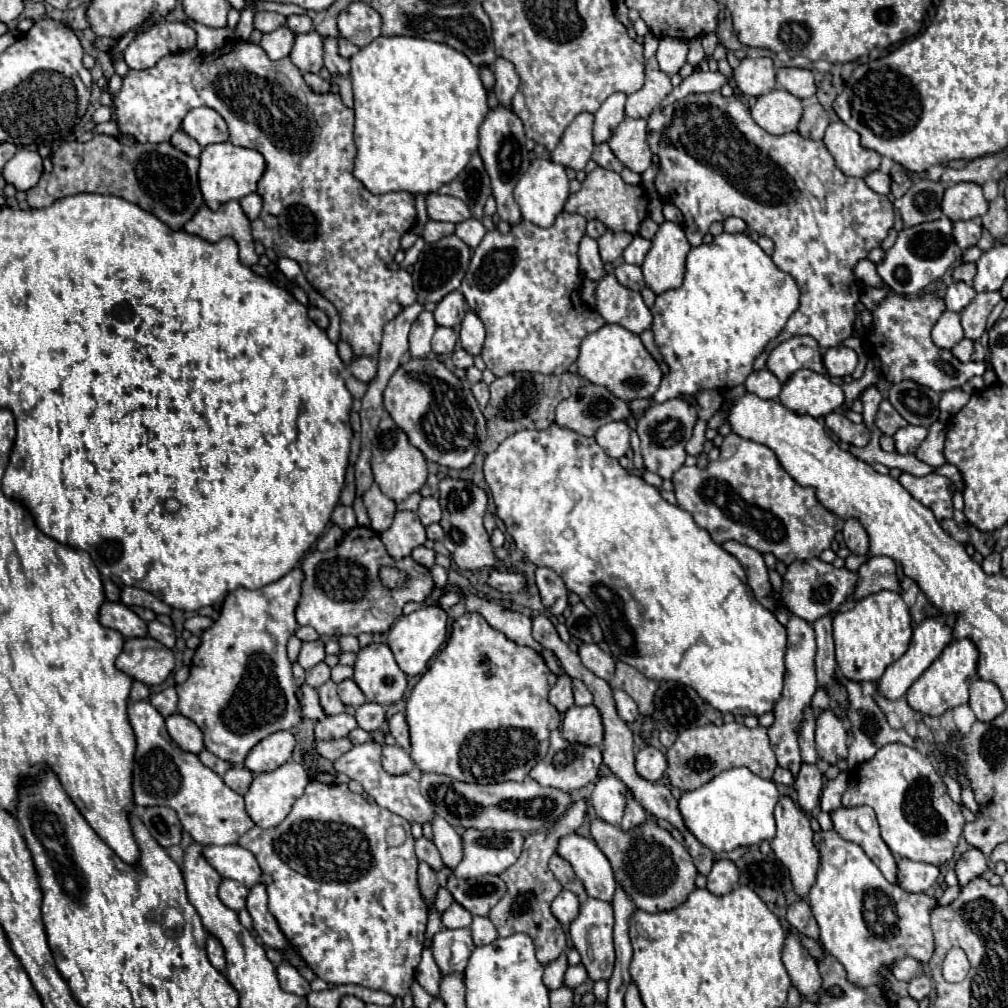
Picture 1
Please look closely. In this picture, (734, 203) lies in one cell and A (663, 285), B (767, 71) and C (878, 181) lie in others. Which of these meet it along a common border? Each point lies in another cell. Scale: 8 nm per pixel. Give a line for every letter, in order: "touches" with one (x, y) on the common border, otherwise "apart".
A: touches (686, 235)
B: touches (744, 93)
C: touches (872, 189)

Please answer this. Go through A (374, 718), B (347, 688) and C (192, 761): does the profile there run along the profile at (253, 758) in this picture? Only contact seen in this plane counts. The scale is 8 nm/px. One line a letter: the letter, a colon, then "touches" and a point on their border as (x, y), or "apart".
A: apart
B: apart
C: apart

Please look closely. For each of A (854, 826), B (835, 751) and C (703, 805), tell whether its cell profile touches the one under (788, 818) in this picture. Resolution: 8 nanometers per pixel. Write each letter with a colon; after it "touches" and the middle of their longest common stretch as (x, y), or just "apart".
A: apart
B: apart
C: touches (774, 817)

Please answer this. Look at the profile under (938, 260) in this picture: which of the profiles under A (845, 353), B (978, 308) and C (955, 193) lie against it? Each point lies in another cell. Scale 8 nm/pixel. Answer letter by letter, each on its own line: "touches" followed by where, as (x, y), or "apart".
A: apart
B: apart
C: touches (947, 217)

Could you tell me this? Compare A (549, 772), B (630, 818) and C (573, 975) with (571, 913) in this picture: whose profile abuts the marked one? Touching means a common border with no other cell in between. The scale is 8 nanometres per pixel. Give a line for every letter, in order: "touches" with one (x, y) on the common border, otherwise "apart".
A: apart
B: apart
C: apart

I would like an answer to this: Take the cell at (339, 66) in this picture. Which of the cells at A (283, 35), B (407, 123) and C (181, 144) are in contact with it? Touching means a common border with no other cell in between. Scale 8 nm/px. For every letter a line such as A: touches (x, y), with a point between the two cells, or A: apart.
A: apart
B: touches (349, 66)
C: apart

